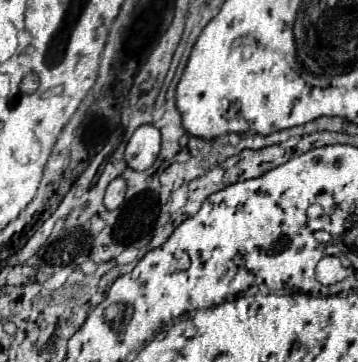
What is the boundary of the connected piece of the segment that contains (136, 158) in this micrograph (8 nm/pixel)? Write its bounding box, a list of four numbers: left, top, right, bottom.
[124,124,160,170]

